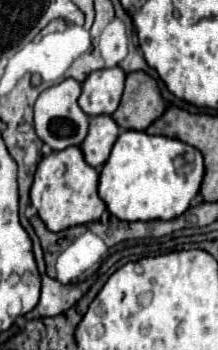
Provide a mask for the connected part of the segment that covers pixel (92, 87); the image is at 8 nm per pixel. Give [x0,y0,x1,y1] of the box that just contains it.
[78,66,126,116]

